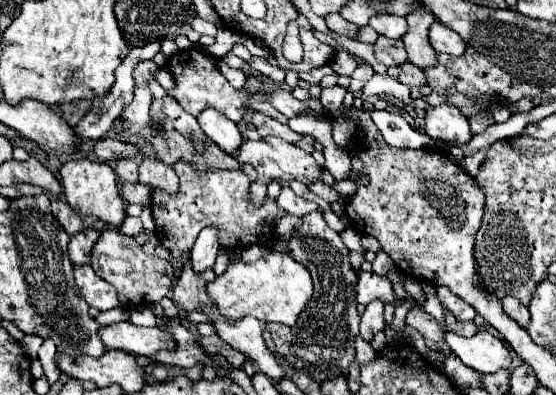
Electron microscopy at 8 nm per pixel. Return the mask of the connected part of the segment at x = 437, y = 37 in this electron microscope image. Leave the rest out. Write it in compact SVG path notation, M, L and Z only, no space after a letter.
M435 21L430 27L430 45L440 53L463 55L466 44L455 31Z

